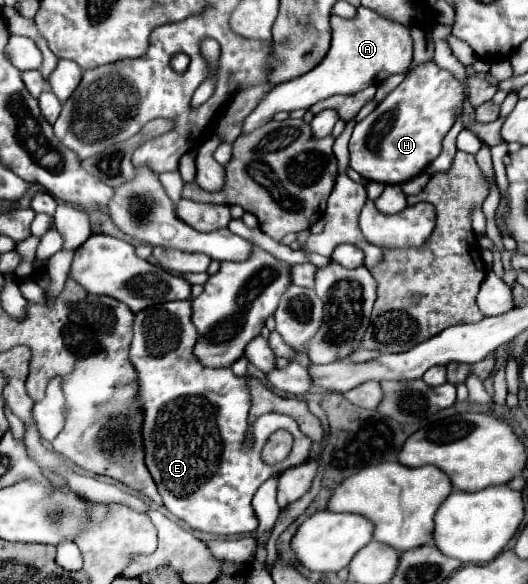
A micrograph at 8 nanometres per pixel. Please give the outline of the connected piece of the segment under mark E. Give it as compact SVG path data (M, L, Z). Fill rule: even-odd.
M188 300L188 304L164 302L164 304L158 304L158 306L150 306L150 308L146 308L146 310L140 310L140 312L136 314L136 318L134 318L134 340L132 340L132 348L130 348L130 360L132 360L132 364L134 364L136 372L138 372L138 380L140 380L140 396L138 396L138 398L140 398L142 406L144 406L144 410L146 410L146 418L144 418L146 466L148 466L148 470L150 470L150 474L152 474L156 486L158 486L158 492L160 492L160 496L162 496L162 500L164 500L164 506L166 506L176 518L180 518L182 522L186 522L190 528L200 530L200 532L208 532L208 534L216 534L216 536L252 534L252 532L258 528L258 516L256 516L256 512L252 510L252 496L256 494L256 490L260 488L260 484L262 484L264 480L268 480L270 476L280 474L280 472L284 472L284 470L288 470L288 468L294 468L294 466L306 462L306 460L308 460L308 450L310 450L312 440L300 432L298 424L296 424L290 416L274 414L274 412L272 412L272 414L260 416L260 420L256 422L256 426L254 426L254 438L256 438L254 448L242 448L242 440L244 440L244 434L246 434L246 428L248 428L246 418L248 418L248 410L250 410L250 394L248 394L248 390L246 390L246 380L244 380L244 378L236 378L236 376L232 374L230 368L208 368L208 366L204 366L202 362L198 362L198 358L194 358L196 340L198 340L198 330L196 330L196 326L194 326L194 322L192 322L192 306L190 306L190 300ZM278 428L286 428L286 430L294 436L294 448L292 448L290 456L288 456L284 462L278 462L278 464L270 466L270 464L266 464L266 462L262 460L262 446L266 444L268 436L270 436L274 430L278 430Z

